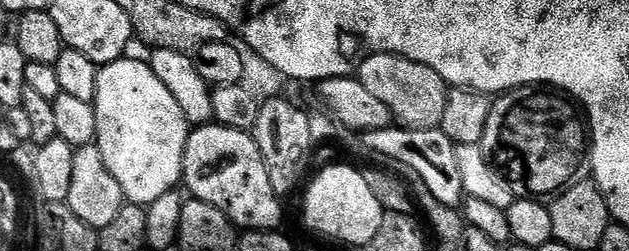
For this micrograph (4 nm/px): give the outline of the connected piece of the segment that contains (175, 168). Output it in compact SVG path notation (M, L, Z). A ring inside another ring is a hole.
M123 58L103 64L98 70L98 89L93 105L96 110L96 141L100 154L104 154L104 166L112 170L112 178L120 182L120 190L132 204L149 206L160 194L175 191L183 183L182 163L184 150L192 131L192 125L184 118L180 102L172 98L172 90L160 82L145 59Z

